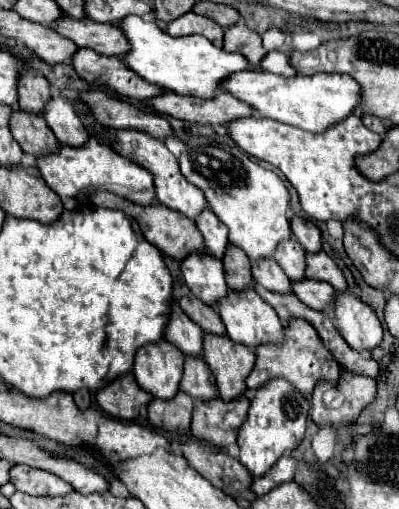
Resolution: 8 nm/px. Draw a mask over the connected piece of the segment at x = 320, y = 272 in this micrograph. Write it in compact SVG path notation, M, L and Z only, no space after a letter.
M319 251L313 255L307 253L305 269L307 269L307 277L311 277L311 279L323 279L339 291L347 289L347 283L345 283L341 269L335 265L335 261L325 251Z

